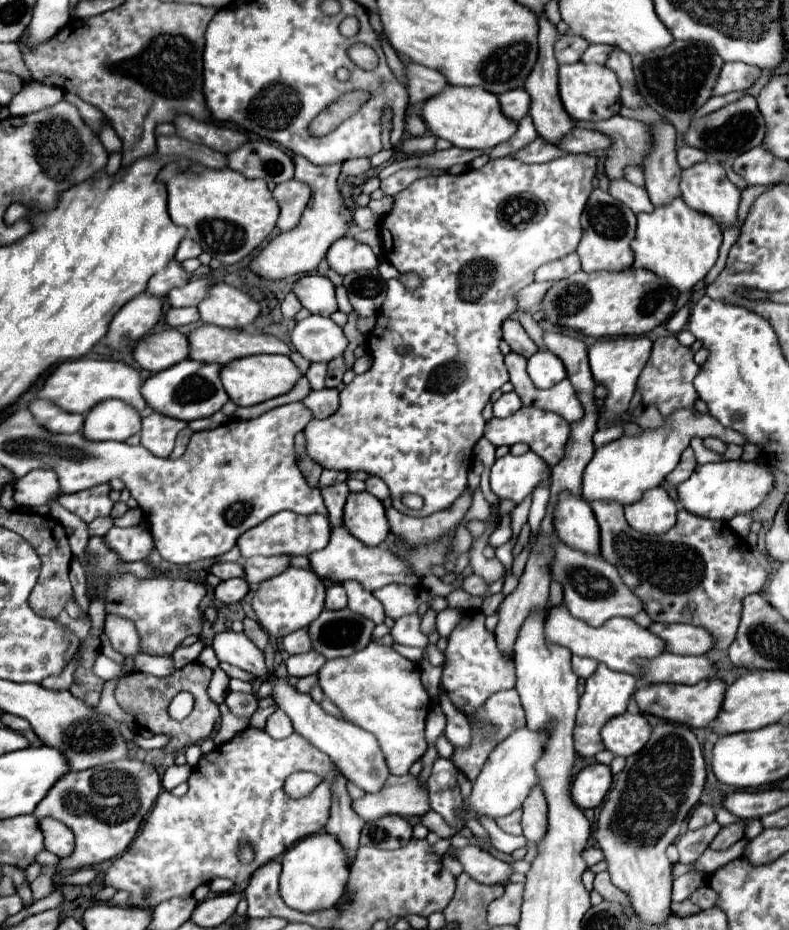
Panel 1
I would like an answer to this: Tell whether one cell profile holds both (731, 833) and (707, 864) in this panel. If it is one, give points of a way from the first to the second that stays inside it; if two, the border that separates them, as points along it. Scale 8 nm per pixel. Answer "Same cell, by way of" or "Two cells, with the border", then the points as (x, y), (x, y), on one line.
Two cells, with the border (709, 847), (716, 850), (728, 849), (733, 846), (733, 843), (744, 838)

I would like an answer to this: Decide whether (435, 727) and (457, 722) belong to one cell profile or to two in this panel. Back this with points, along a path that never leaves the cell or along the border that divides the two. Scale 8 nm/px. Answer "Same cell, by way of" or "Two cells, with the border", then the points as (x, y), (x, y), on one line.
Two cells, with the border (441, 714), (447, 718), (444, 734)

